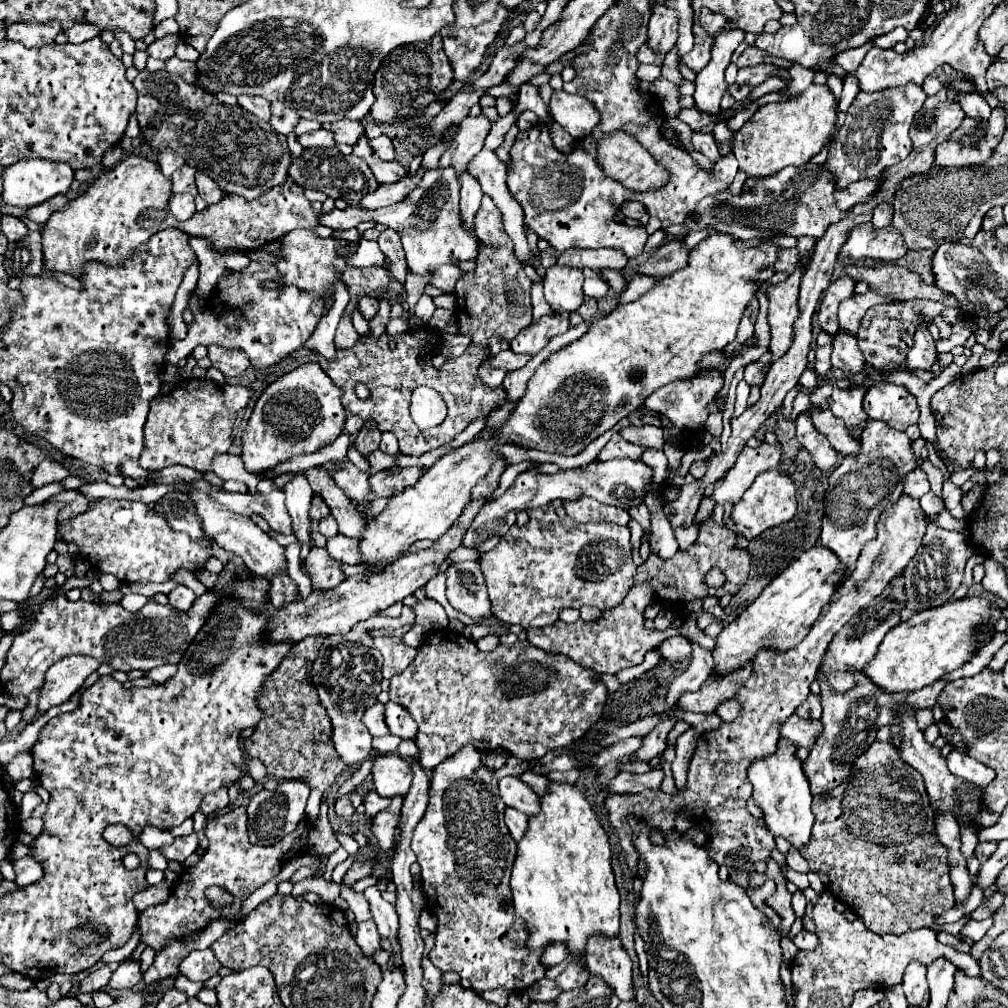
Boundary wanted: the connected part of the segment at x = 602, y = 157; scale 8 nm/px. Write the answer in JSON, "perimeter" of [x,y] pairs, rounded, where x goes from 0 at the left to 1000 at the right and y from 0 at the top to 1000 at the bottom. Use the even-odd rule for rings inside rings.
{"perimeter":[[[609,130],[605,134],[597,134],[591,140],[591,162],[599,170],[601,176],[617,182],[621,188],[627,189],[645,189],[655,188],[661,184],[665,172],[641,150],[641,146],[625,132]]]}

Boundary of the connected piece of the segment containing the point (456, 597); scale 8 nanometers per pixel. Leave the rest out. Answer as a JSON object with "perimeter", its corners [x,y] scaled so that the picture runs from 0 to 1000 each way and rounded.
{"perimeter":[[[474,557],[450,559],[442,564],[442,592],[450,604],[462,608],[472,618],[476,612],[486,610],[486,594]]]}

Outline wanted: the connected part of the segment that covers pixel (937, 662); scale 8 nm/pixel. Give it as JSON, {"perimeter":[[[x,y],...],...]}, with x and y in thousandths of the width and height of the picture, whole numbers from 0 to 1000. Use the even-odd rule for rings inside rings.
{"perimeter":[[[960,588],[956,594],[907,608],[905,614],[879,628],[871,650],[857,662],[857,668],[879,686],[915,684],[964,654],[970,640],[968,628],[982,618],[982,612],[982,594],[976,588]]]}

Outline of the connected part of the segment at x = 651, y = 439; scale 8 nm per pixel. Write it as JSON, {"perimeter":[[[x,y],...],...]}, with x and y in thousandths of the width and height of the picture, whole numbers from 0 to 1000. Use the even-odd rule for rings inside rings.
{"perimeter":[[[635,422],[635,424],[619,424],[615,426],[615,432],[629,439],[629,441],[635,441],[635,443],[641,443],[641,445],[657,445],[659,441],[659,434],[657,434],[657,426],[655,424],[649,424],[649,422]]]}

